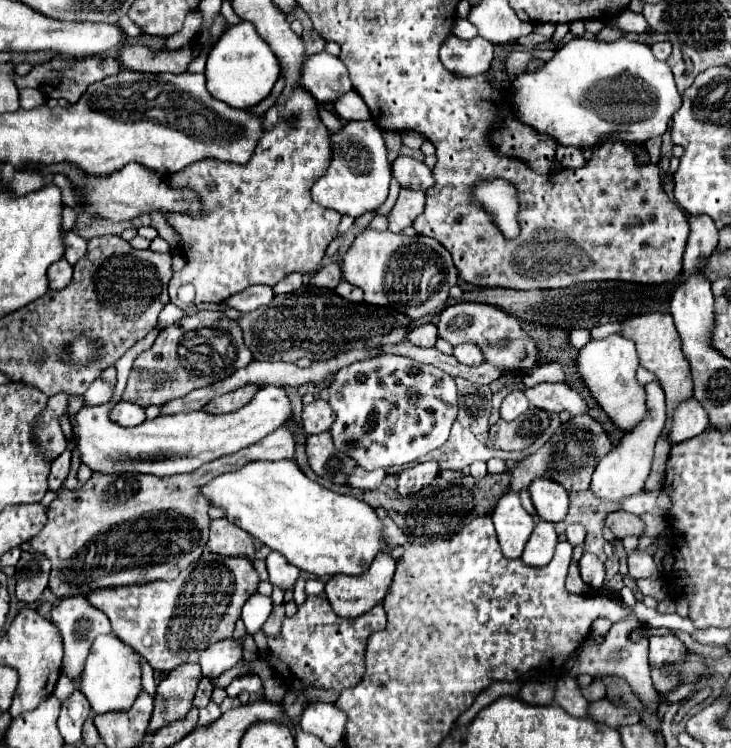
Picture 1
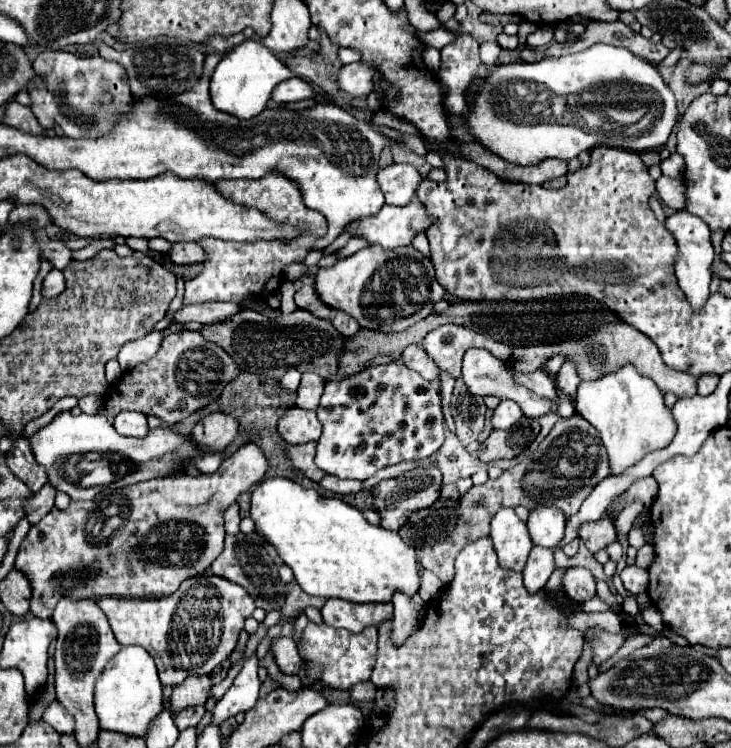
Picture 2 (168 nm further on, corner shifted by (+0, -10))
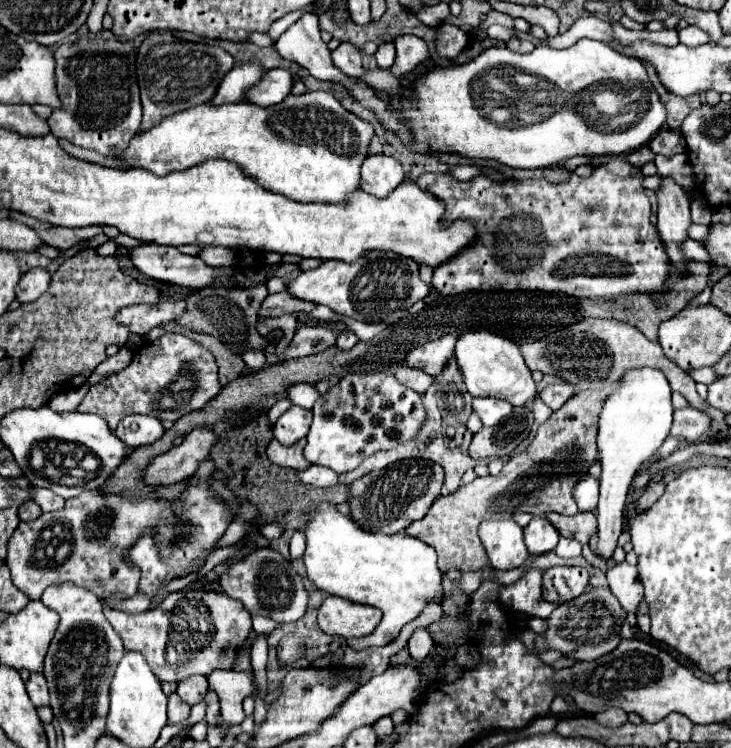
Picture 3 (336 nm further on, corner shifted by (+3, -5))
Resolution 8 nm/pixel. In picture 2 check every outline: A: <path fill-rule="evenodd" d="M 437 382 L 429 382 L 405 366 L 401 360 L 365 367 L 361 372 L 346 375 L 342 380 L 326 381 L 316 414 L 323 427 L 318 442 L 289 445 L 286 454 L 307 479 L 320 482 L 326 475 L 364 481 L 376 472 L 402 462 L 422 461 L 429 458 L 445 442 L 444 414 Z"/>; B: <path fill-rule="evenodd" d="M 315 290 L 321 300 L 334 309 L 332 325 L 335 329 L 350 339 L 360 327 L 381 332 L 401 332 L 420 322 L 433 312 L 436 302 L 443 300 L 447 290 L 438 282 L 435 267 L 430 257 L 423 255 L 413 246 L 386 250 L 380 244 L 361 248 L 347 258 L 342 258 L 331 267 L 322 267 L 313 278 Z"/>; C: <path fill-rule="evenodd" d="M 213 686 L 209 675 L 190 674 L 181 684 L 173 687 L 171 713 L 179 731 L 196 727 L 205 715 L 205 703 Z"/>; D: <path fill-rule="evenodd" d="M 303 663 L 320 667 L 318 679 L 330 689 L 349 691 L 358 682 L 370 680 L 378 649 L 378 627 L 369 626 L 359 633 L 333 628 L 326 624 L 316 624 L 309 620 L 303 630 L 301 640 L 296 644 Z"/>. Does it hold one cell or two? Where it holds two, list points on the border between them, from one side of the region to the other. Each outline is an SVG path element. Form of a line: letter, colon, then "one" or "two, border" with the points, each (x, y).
A: two, border (317, 442), (313, 461), (326, 474)
B: two, border (334, 309), (340, 308), (349, 313), (356, 319), (359, 327)
C: two, border (203, 705), (198, 704), (185, 707), (172, 715)
D: one

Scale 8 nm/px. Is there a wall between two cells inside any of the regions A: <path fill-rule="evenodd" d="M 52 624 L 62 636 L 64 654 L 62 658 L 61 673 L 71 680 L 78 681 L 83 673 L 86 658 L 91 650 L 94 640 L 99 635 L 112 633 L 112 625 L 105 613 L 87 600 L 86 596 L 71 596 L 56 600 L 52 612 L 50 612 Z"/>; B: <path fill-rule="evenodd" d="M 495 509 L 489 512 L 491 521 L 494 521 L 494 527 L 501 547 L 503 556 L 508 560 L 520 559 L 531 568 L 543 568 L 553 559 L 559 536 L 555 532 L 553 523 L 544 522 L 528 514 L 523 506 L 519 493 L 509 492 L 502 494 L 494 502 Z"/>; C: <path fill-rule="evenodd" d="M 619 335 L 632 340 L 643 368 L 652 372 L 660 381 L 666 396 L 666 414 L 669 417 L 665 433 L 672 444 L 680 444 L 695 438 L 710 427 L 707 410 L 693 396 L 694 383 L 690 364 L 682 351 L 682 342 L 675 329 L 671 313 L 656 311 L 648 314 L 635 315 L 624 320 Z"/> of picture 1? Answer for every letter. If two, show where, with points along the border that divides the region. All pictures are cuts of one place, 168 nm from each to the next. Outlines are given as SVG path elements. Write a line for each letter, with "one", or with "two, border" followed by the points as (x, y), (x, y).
A: one
B: two, border (536, 520), (528, 539), (520, 558)
C: two, border (692, 395), (684, 399), (674, 409), (669, 418)

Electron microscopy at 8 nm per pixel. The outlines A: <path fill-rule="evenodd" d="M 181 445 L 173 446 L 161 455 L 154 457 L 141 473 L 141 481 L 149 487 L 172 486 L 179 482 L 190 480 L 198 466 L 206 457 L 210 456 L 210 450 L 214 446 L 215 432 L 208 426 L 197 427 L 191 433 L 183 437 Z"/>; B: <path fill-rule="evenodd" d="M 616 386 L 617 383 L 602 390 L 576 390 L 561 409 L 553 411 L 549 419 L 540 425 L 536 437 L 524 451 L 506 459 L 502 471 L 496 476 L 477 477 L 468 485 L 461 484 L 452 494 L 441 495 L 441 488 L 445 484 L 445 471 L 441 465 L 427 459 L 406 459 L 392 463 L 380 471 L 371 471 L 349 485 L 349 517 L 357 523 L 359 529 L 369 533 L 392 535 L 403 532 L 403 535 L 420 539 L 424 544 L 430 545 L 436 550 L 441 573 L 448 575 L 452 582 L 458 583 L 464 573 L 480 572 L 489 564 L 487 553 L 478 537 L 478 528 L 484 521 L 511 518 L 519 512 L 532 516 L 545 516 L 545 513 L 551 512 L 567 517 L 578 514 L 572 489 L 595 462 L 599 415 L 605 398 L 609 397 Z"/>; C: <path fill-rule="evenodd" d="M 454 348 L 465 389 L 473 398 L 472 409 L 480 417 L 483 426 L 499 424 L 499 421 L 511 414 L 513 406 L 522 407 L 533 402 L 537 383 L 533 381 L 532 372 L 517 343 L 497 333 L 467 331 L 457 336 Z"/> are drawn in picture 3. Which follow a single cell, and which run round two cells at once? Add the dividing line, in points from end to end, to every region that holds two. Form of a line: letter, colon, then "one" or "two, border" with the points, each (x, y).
A: one
B: two, border (441, 495), (431, 504), (422, 518), (414, 520), (402, 531)
C: two, border (473, 398), (484, 396), (501, 398), (508, 400), (513, 405)

